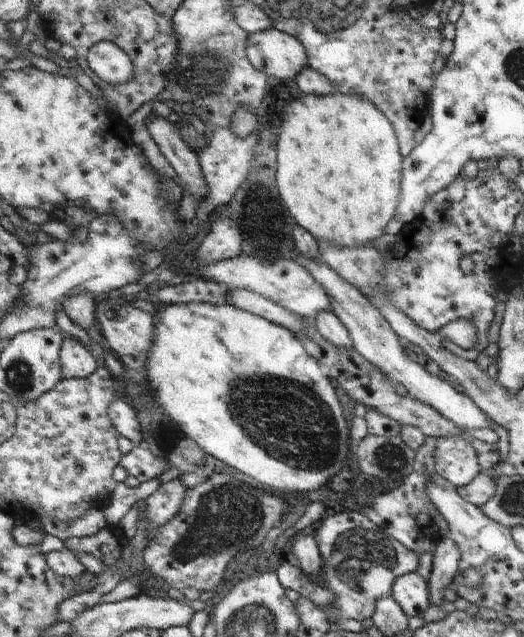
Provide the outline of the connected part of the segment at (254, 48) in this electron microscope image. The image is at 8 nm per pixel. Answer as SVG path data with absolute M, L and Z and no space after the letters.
M276 28L246 38L246 56L250 64L278 80L294 80L308 68L308 56L302 44Z

